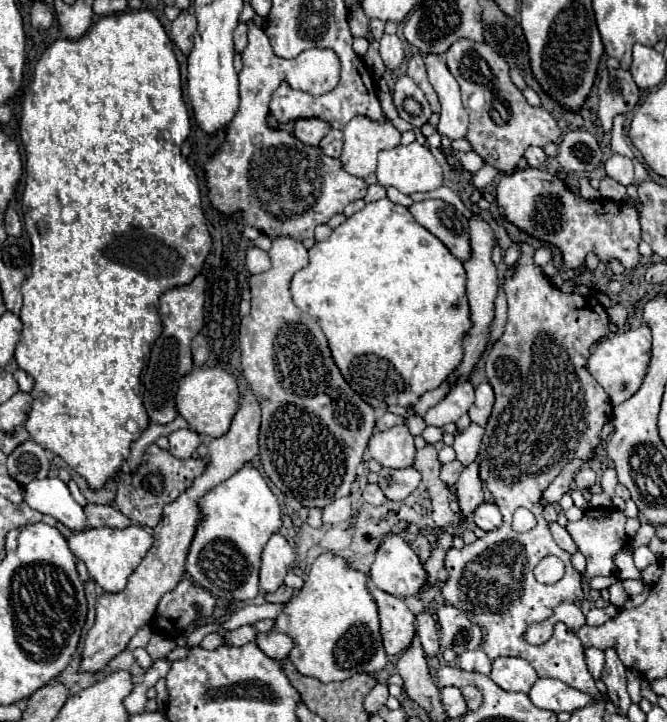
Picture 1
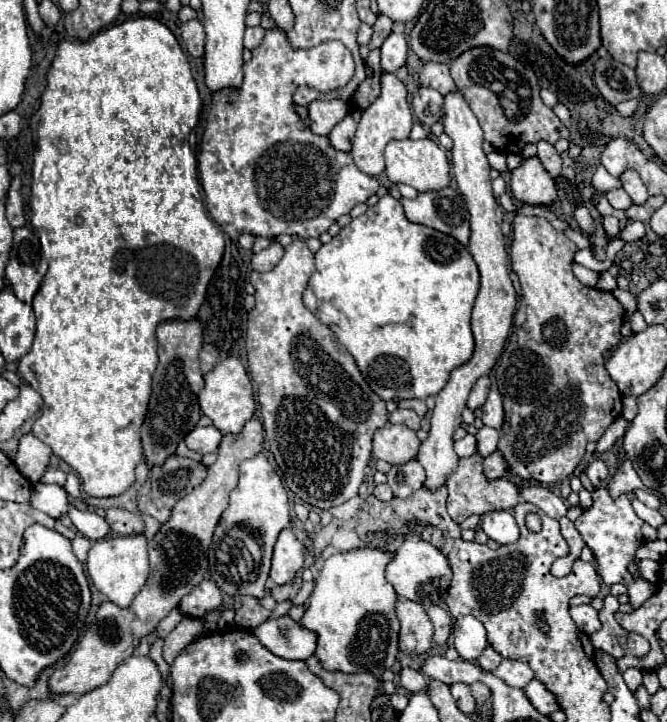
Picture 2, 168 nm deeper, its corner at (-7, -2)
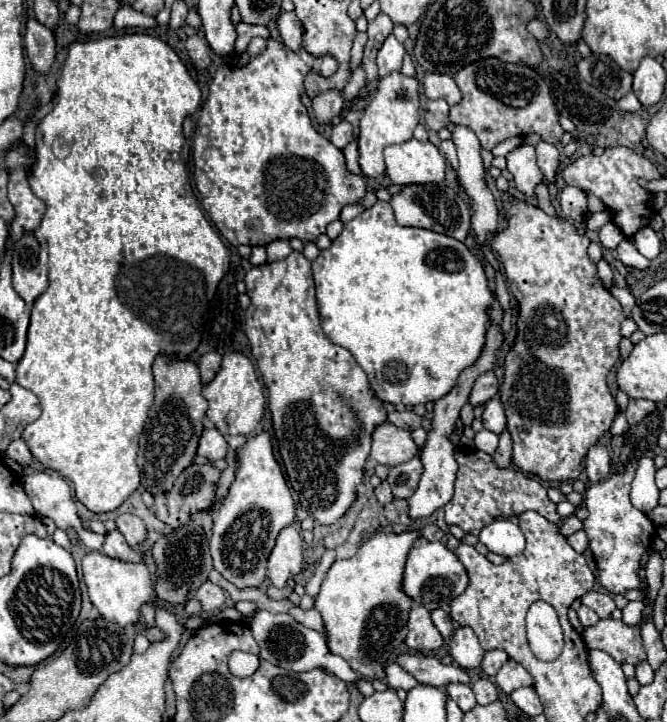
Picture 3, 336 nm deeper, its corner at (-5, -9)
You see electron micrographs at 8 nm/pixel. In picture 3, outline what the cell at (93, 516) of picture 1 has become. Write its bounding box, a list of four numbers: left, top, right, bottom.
[115,513,147,547]

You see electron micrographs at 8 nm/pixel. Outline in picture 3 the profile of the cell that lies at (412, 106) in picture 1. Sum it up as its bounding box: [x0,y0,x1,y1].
[425,99,449,131]

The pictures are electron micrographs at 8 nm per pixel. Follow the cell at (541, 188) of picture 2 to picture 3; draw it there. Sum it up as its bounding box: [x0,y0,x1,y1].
[507,145,543,197]

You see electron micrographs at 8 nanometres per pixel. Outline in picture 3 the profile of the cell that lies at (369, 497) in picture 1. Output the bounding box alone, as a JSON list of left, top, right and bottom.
[375,481,393,505]

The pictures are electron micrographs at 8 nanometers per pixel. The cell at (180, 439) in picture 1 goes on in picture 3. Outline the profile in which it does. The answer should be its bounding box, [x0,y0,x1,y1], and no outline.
[197,429,229,461]

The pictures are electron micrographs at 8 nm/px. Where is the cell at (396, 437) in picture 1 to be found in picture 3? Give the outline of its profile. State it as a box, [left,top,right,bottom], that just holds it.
[371,423,419,465]

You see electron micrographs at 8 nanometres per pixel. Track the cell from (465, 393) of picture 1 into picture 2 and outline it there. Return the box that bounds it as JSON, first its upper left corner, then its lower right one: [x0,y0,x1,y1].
[467,376,491,410]

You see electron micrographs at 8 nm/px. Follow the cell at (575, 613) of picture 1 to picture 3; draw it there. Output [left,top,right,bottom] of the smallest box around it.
[577,605,599,629]

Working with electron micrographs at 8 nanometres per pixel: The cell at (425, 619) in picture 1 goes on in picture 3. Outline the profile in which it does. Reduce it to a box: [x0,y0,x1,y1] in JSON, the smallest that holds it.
[431,609,455,639]

